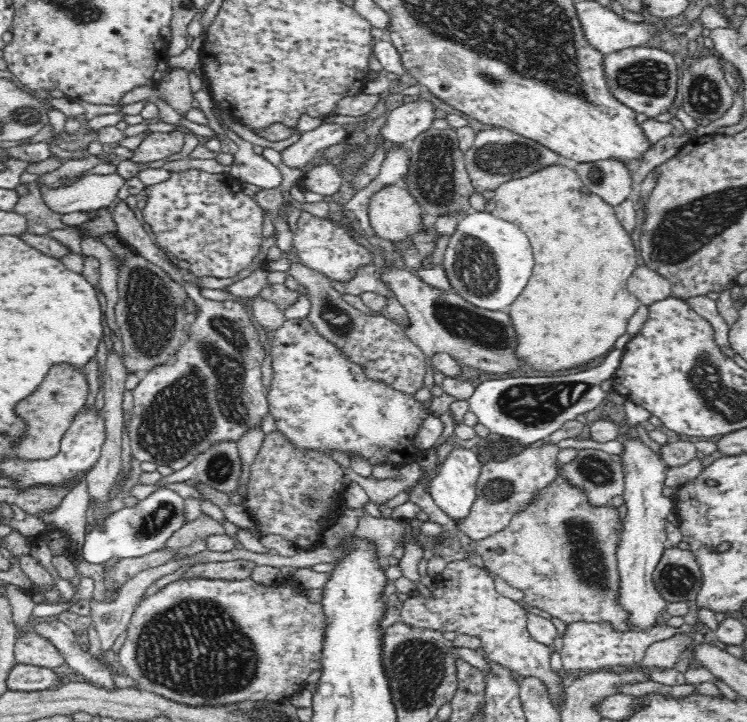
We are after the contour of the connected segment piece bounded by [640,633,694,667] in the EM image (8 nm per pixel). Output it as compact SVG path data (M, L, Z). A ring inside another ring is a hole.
M694 633L676 634L666 640L652 643L645 650L645 657L640 664L674 667L674 663L678 660L677 656L686 649L685 646L691 641L688 637L691 634Z

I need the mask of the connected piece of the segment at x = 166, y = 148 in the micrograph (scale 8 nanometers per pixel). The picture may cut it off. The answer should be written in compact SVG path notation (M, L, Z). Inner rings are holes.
M181 131L153 132L141 142L131 160L139 164L162 160L164 157L180 152L183 144Z

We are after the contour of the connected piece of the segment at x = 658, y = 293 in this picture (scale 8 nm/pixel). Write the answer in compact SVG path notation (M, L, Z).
M638 266L628 278L628 291L642 305L650 306L671 296L671 283L648 266Z

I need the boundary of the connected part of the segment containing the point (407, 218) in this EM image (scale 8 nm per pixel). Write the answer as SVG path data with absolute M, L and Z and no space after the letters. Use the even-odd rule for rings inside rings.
M401 184L382 185L368 200L366 214L375 234L405 247L407 236L421 226L422 209L409 190Z

